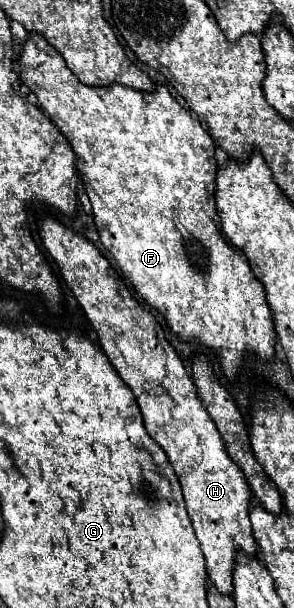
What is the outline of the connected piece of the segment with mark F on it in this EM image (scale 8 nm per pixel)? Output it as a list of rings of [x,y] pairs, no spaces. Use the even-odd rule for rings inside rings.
[[[29,33],[19,67],[21,81],[37,95],[43,113],[73,147],[101,243],[113,255],[137,295],[165,317],[175,337],[215,351],[221,371],[231,383],[239,379],[245,355],[255,355],[265,363],[271,361],[277,343],[273,317],[267,309],[263,285],[257,283],[245,253],[233,247],[221,231],[215,211],[215,177],[219,171],[215,143],[199,119],[183,109],[165,85],[159,85],[155,93],[141,93],[125,85],[83,85],[67,69],[61,53],[37,33]]]

